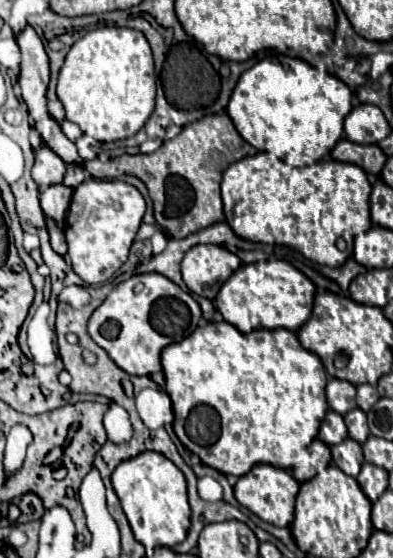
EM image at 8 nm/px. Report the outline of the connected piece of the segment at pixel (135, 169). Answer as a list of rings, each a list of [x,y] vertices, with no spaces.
[[[214,114],[214,116],[204,116],[194,124],[188,124],[174,140],[164,142],[150,156],[124,154],[110,162],[90,160],[86,162],[86,170],[100,180],[114,180],[122,174],[140,178],[146,184],[148,194],[154,202],[156,224],[168,238],[180,240],[224,218],[222,198],[220,198],[222,172],[232,162],[244,156],[254,156],[256,152],[258,152],[256,148],[252,148],[248,142],[242,140],[242,136],[236,132],[228,116]]]

